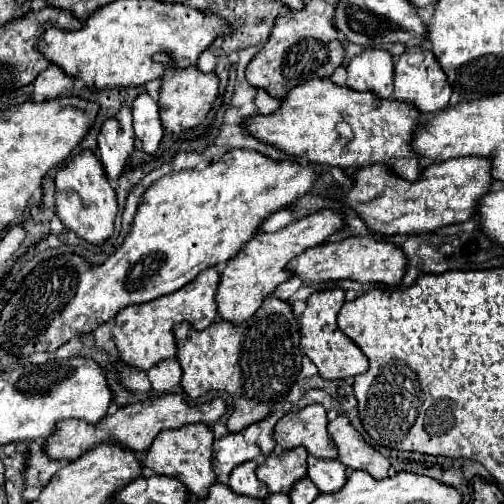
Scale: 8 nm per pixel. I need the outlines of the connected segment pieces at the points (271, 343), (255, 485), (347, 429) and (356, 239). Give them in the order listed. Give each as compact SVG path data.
M268 296L244 324L220 320L200 332L194 330L192 324L180 322L174 326L174 336L178 362L184 370L184 392L190 398L198 398L208 390L226 390L232 396L234 410L228 420L230 432L240 432L276 410L302 368L298 318L294 316L292 306L276 296Z
M248 462L240 468L236 468L232 474L230 474L230 480L228 480L228 486L236 492L236 494L242 494L242 496L250 496L250 498L258 498L258 500L264 500L268 496L268 488L264 486L264 482L260 482L254 474L258 462Z
M340 414L336 420L328 424L328 434L336 444L338 460L344 466L350 466L354 470L364 470L376 480L388 476L390 462L378 450L374 450L364 442L364 438L352 428L352 424L344 414Z
M374 234L348 236L340 242L326 242L326 244L308 248L306 252L302 252L292 260L292 272L300 276L304 284L350 278L358 282L382 282L388 286L396 286L400 284L406 268L408 268L408 260L404 256L404 250L396 244L376 238Z

